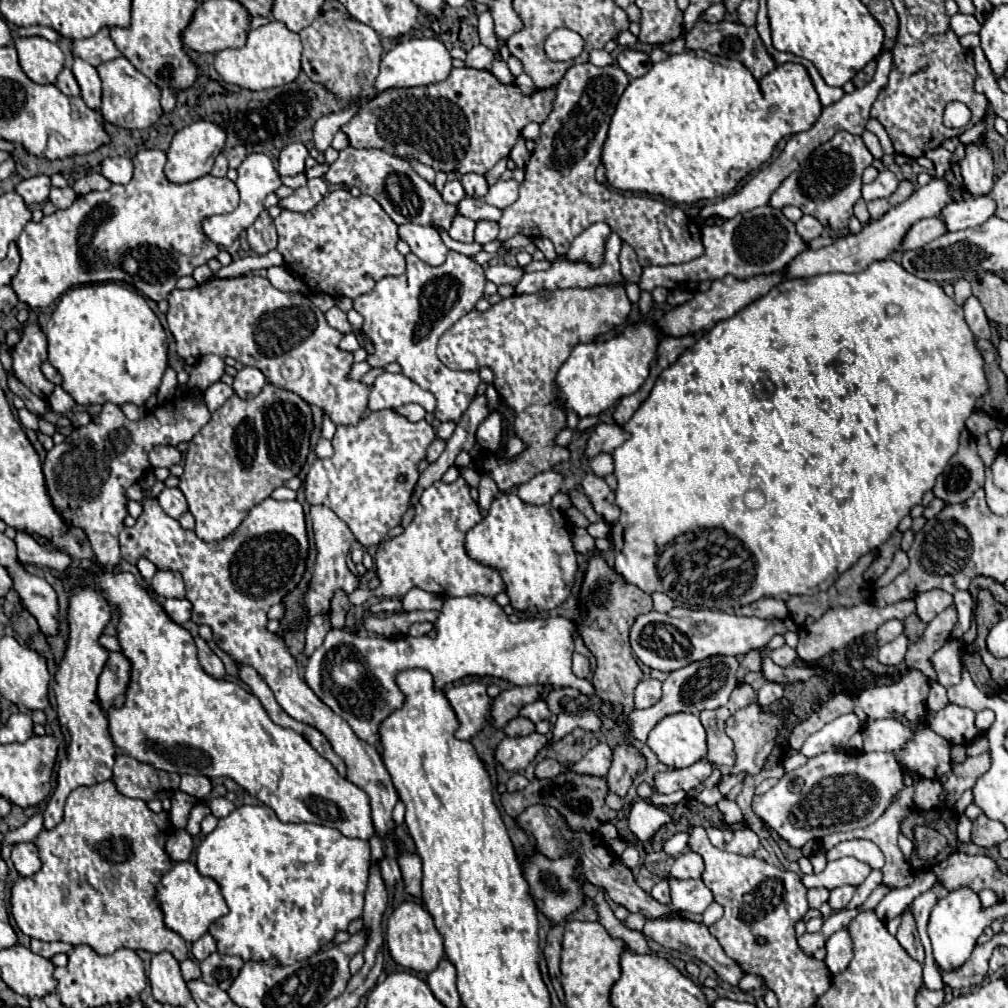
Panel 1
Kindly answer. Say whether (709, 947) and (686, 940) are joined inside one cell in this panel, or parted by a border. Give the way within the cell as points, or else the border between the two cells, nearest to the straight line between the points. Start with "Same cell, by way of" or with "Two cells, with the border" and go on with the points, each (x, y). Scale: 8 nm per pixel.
Same cell, by way of (703, 939)

